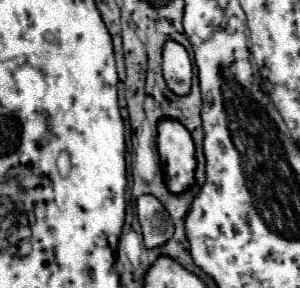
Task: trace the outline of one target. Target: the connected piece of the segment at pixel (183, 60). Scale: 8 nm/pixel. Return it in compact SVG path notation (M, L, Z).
M167 41L163 49L163 77L175 95L187 95L191 89L191 59L183 45Z

